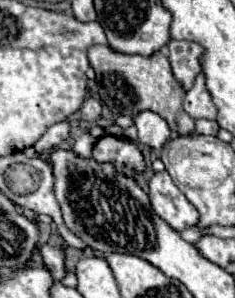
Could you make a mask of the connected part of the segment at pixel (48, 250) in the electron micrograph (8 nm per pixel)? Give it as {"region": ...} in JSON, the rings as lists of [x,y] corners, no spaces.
{"region":[[[44,245],[42,257],[44,257],[44,265],[52,273],[52,277],[56,281],[60,281],[66,275],[66,255],[64,255],[64,251],[58,249],[58,247],[52,247],[52,245]]]}

